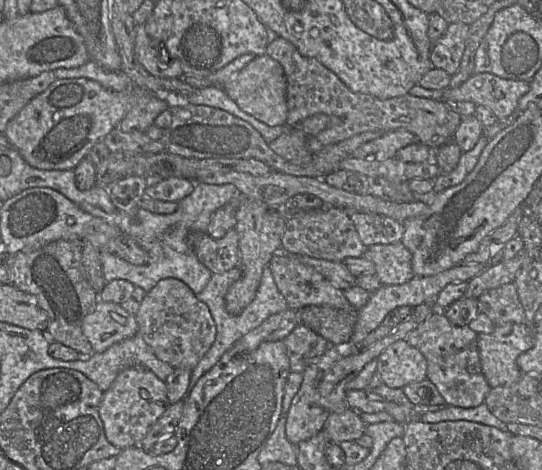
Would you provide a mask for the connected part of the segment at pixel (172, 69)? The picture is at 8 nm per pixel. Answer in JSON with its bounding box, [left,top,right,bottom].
[135,25,182,78]

